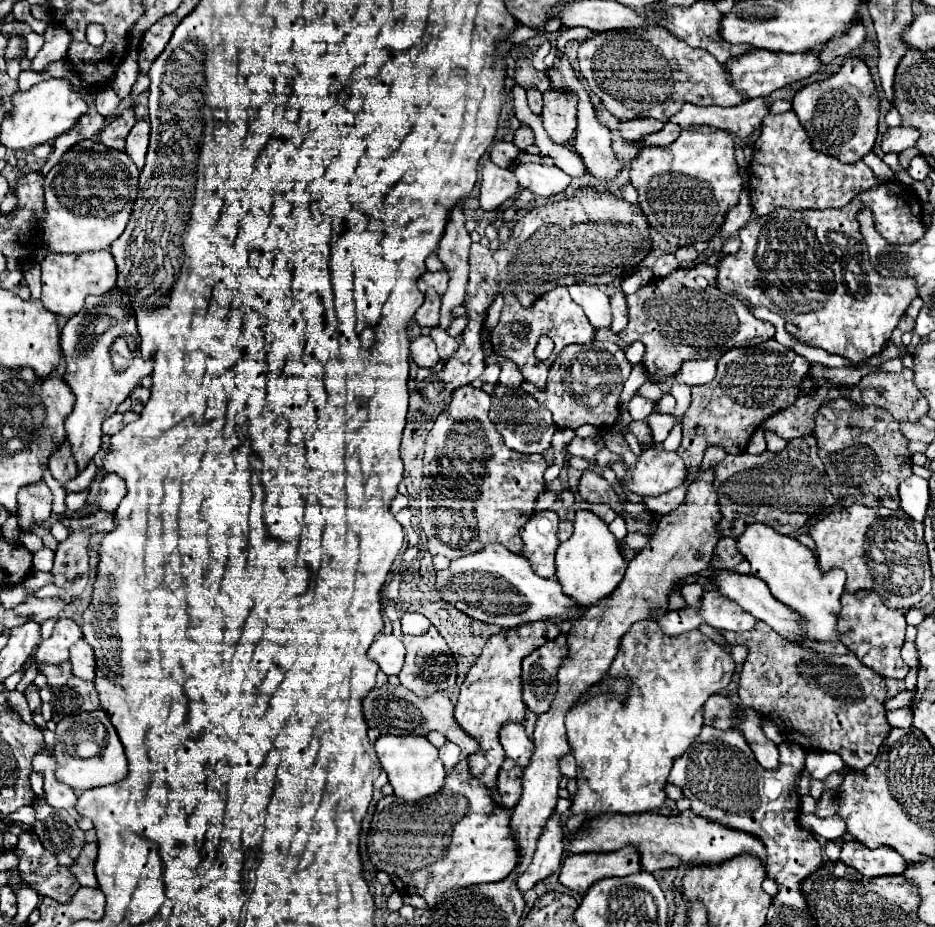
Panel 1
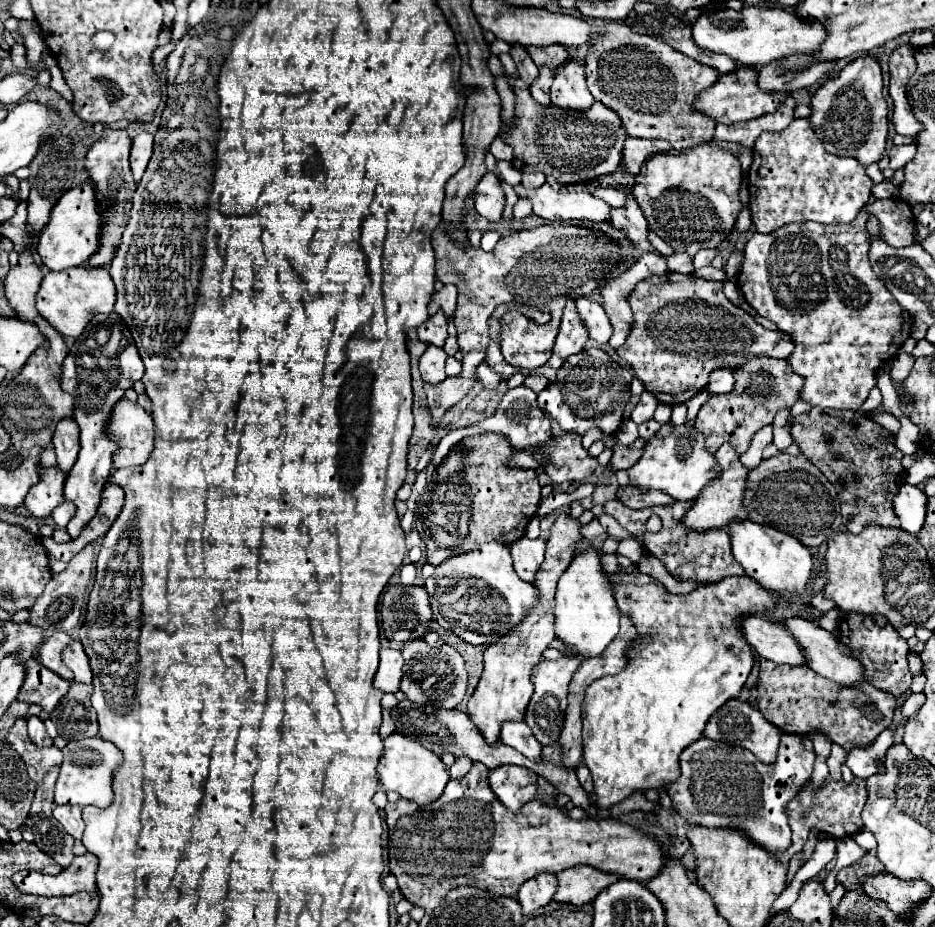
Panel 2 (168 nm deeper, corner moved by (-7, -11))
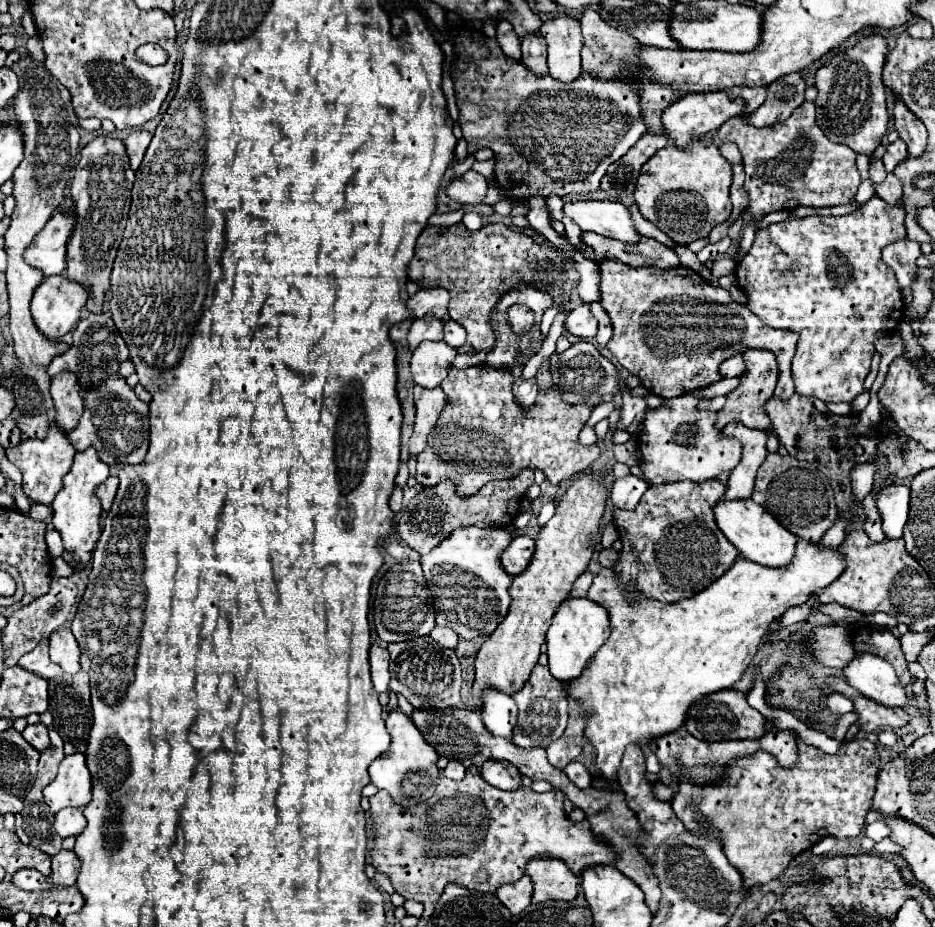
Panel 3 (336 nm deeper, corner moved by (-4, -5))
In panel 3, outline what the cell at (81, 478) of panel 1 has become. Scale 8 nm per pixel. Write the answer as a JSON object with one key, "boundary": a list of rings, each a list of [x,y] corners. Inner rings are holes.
{"boundary":[[[32,503],[28,515],[30,515],[32,519],[36,519],[36,521],[46,521],[46,519],[50,521],[50,519],[52,519],[52,509],[46,507],[46,505],[36,505],[36,503]]]}

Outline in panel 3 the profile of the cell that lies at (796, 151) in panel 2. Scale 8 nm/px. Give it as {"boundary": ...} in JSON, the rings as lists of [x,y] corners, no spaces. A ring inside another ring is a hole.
{"boundary":[[[806,101],[800,107],[794,109],[794,113],[776,125],[770,127],[752,127],[746,119],[740,117],[732,117],[728,119],[720,129],[718,129],[718,137],[722,143],[734,143],[740,153],[742,153],[742,165],[744,165],[744,173],[746,173],[746,191],[750,197],[750,207],[748,213],[754,221],[760,221],[764,215],[772,213],[772,211],[780,211],[782,205],[788,199],[796,199],[806,207],[832,207],[832,205],[846,205],[854,199],[856,189],[860,185],[860,173],[856,169],[856,153],[844,145],[832,143],[826,135],[822,135],[820,127],[816,125],[816,113],[814,113],[814,103]]]}

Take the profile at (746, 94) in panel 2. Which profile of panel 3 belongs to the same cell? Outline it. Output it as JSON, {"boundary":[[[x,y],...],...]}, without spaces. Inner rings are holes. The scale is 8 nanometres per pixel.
{"boundary":[[[716,91],[712,95],[686,95],[684,99],[678,99],[676,103],[672,103],[662,113],[662,127],[674,147],[688,147],[690,139],[700,137],[702,133],[708,133],[708,131],[716,131],[724,121],[740,115],[742,109],[744,109],[742,99],[730,101],[728,95],[720,93],[720,91]]]}

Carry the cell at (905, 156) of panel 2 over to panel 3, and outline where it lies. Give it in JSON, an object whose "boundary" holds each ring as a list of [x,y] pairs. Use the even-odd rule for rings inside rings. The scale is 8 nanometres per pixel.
{"boundary":[[[896,139],[894,143],[888,145],[888,151],[884,155],[884,165],[886,165],[886,171],[892,173],[894,167],[898,163],[902,163],[904,159],[908,159],[908,151],[906,151],[906,143],[902,139]]]}

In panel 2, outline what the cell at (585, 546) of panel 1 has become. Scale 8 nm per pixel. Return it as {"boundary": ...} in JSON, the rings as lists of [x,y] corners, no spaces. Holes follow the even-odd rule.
{"boundary":[[[589,545],[585,551],[573,557],[567,571],[561,575],[555,595],[555,633],[561,641],[577,651],[579,657],[595,657],[605,651],[605,647],[619,633],[619,617],[621,611],[615,601],[613,583],[609,573],[603,571],[601,553],[597,547]]]}

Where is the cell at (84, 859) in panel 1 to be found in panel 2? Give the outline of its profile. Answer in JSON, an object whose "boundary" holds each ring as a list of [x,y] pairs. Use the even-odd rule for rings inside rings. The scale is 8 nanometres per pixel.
{"boundary":[[[85,853],[75,857],[75,861],[63,869],[59,875],[43,875],[37,871],[19,871],[13,875],[13,883],[23,893],[33,895],[73,895],[79,891],[97,891],[95,885],[97,873],[97,857],[93,853]]]}

